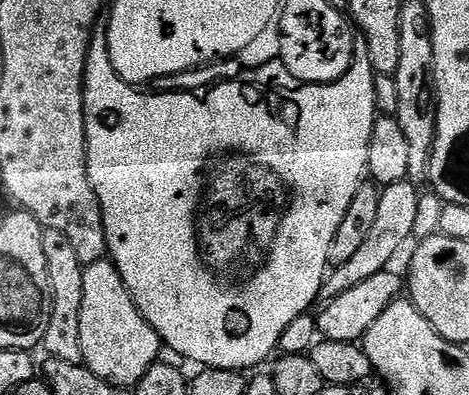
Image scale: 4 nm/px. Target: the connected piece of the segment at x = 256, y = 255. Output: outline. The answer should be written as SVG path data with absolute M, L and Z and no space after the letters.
M105 19L92 34L92 48L88 51L88 65L84 71L84 133L88 147L88 177L90 186L94 186L94 194L98 194L98 202L104 215L108 256L116 265L118 274L122 274L122 282L138 306L142 318L146 318L148 325L160 335L163 347L178 350L178 354L186 354L186 358L190 358L195 364L204 368L220 368L223 371L238 373L243 373L247 370L246 368L255 369L260 366L255 366L255 364L262 363L272 351L275 353L279 349L282 334L287 330L290 322L307 313L312 308L310 307L312 303L317 303L319 290L330 268L328 259L330 246L334 242L334 234L338 234L338 226L342 226L342 218L346 218L346 210L350 210L350 201L354 199L358 186L365 179L370 134L374 130L374 122L378 115L374 98L374 82L378 73L370 62L368 45L363 42L357 43L352 65L337 72L329 72L322 80L304 80L299 84L256 84L256 76L252 76L252 80L232 80L236 72L228 72L228 60L224 60L224 56L212 56L212 60L216 60L216 68L212 68L216 76L196 76L196 72L200 72L200 64L188 64L188 68L176 68L176 72L172 72L172 92L168 92L168 96L136 96L136 92L128 92L128 88L124 88L124 84L120 84L116 76L112 76L112 72L120 72L120 68L116 68L116 60L112 60L112 42L112 23Z

